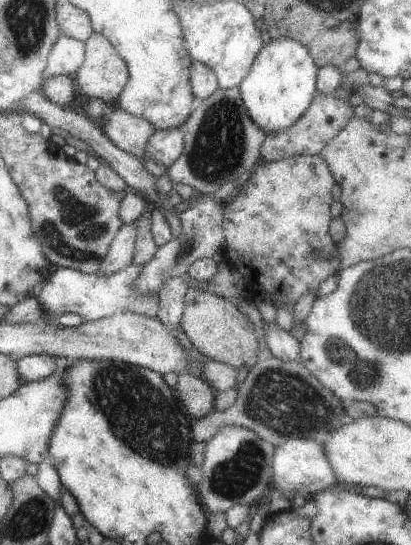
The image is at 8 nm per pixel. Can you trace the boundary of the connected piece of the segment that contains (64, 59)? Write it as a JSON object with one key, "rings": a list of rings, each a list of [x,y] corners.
{"rings":[[[60,35],[49,50],[42,75],[44,79],[54,75],[66,75],[71,78],[83,58],[84,42]]]}

